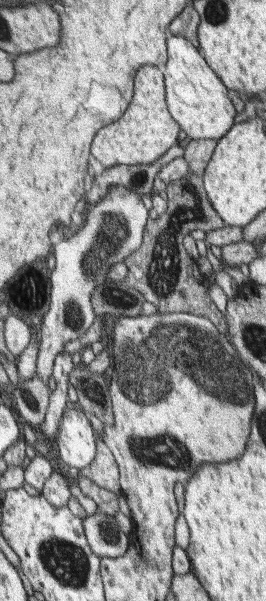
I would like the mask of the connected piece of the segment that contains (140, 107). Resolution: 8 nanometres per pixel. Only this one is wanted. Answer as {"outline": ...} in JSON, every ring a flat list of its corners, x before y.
{"outline":[[151,65,141,68,137,74,137,98,133,98,133,106,129,106,119,121,112,122,97,134,97,142,93,142,93,156,105,168,115,165,142,165,154,163,164,157,171,146,175,146,180,124,168,110,167,88,164,86,162,69]]}

